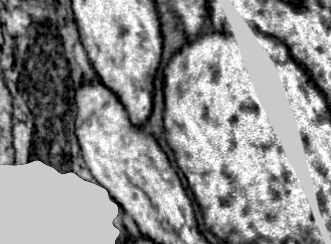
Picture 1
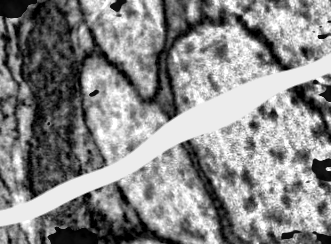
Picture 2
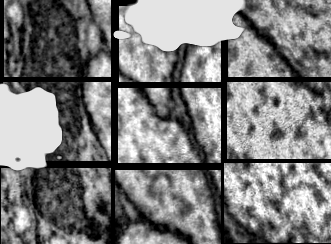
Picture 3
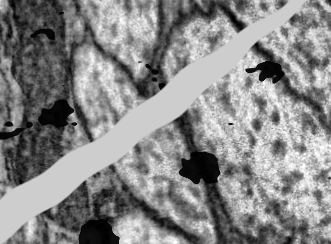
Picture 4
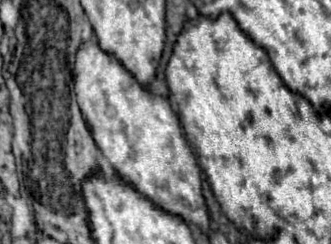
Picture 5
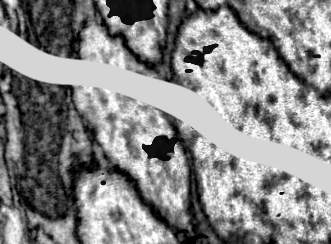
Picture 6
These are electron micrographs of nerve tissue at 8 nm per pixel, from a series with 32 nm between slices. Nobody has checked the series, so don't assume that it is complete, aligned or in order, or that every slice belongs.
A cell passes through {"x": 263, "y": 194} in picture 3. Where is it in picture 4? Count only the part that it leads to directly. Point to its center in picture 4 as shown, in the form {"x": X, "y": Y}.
{"x": 275, "y": 166}

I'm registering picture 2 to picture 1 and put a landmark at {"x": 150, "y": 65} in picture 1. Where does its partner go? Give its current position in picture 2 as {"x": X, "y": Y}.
{"x": 157, "y": 48}

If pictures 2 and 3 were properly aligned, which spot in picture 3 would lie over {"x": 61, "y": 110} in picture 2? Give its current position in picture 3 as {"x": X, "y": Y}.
{"x": 67, "y": 116}

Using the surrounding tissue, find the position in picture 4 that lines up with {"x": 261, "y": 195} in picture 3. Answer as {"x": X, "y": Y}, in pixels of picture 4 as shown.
{"x": 263, "y": 203}

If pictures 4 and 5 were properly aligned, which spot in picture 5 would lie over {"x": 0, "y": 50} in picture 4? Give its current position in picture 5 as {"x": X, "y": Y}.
{"x": 8, "y": 60}

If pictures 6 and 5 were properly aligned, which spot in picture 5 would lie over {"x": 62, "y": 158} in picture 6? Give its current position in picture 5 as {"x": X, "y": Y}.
{"x": 65, "y": 150}

